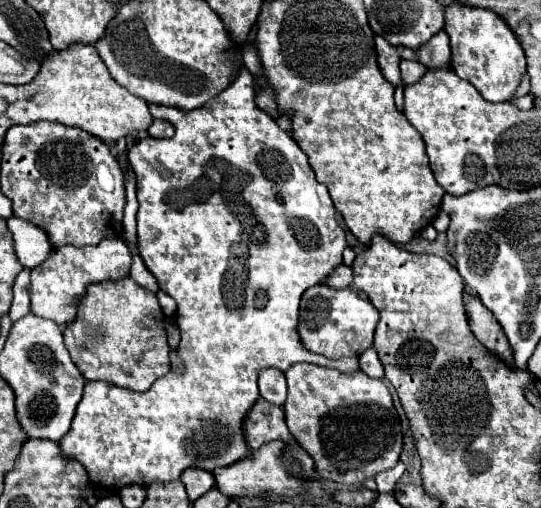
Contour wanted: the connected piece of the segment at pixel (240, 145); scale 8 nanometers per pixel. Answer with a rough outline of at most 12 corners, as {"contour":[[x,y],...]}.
{"contour":[[251,73],[129,149],[185,371],[87,381],[95,485],[251,457],[347,247]]}

